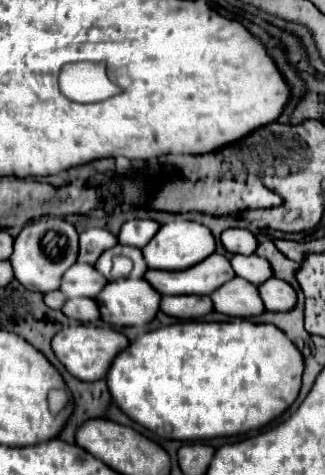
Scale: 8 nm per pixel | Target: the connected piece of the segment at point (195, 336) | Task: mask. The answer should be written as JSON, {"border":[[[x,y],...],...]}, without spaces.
{"border":[[[246,319],[228,323],[184,321],[150,333],[140,333],[114,357],[106,373],[106,385],[114,403],[132,421],[154,431],[162,439],[196,441],[230,437],[264,427],[264,423],[284,413],[298,397],[302,369],[304,361],[300,351],[274,325],[250,323]]]}

